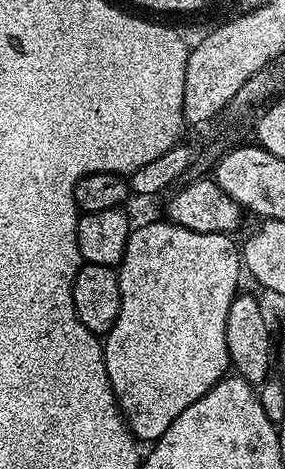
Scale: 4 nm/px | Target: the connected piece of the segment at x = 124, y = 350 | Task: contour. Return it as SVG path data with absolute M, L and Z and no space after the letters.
M169 221L161 222L146 223L143 227L135 226L131 230L128 237L128 245L124 249L124 257L116 268L118 280L120 281L120 317L116 317L116 325L112 325L112 329L106 332L102 348L106 358L106 368L108 369L110 384L114 390L114 395L118 398L118 407L126 419L126 424L130 426L130 431L134 438L139 441L145 441L145 439L157 441L164 433L164 429L168 429L168 425L172 425L172 421L176 421L176 417L180 417L180 413L184 413L184 409L188 409L188 405L192 405L192 401L200 401L200 397L204 397L209 391L213 391L215 385L220 380L226 378L231 370L230 354L226 344L228 309L232 305L234 296L239 294L240 291L238 278L244 275L239 244L237 242L234 244L230 240L233 238L229 234L192 233L192 229L184 229L180 225Z

